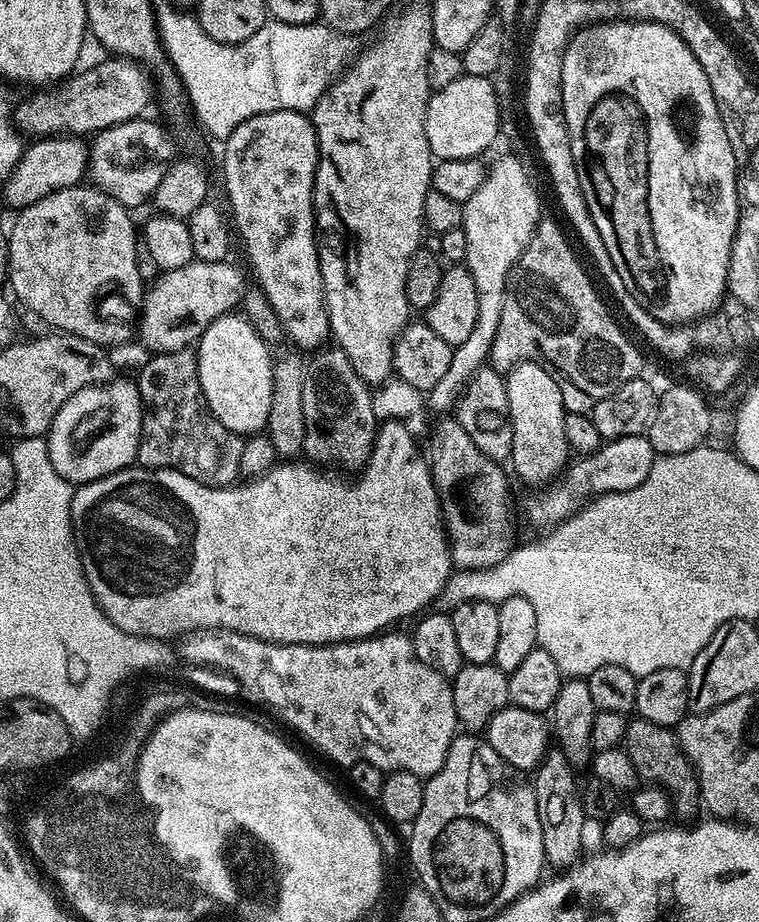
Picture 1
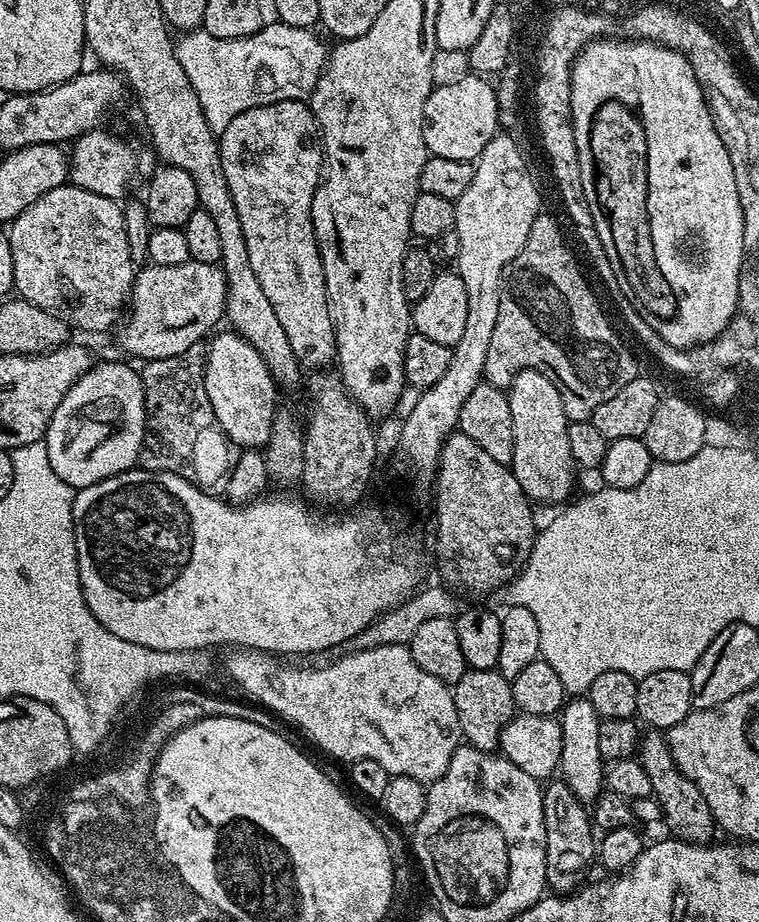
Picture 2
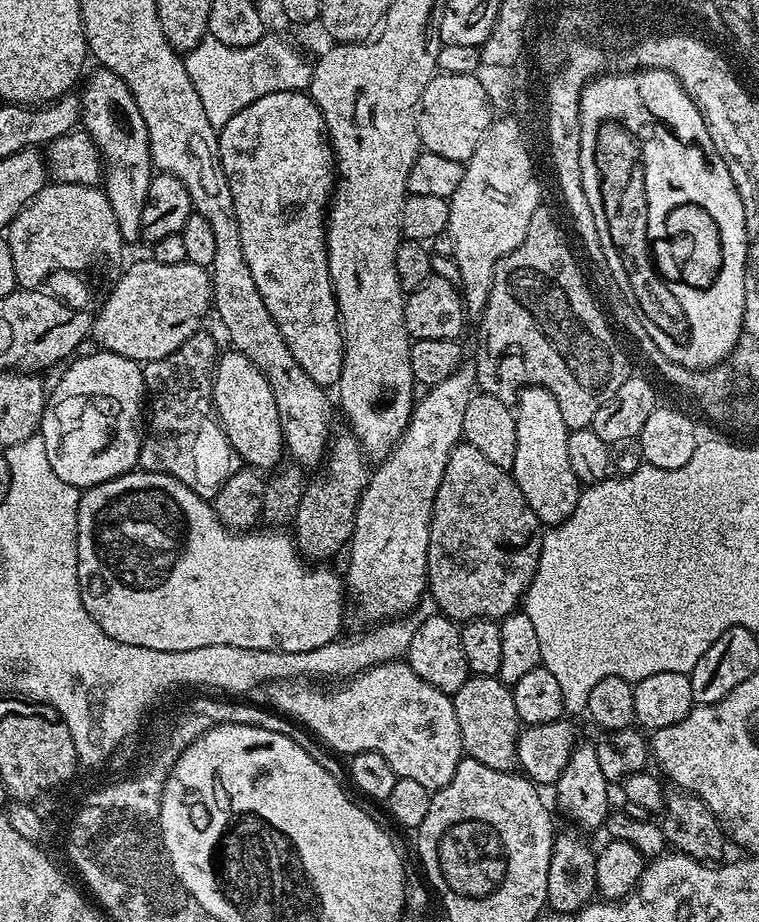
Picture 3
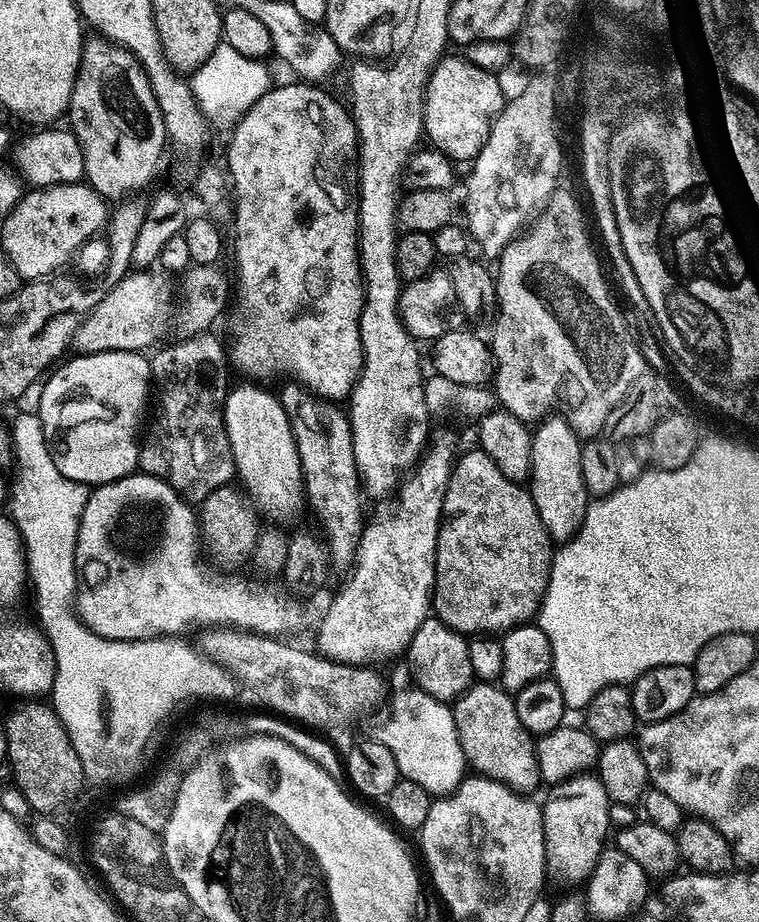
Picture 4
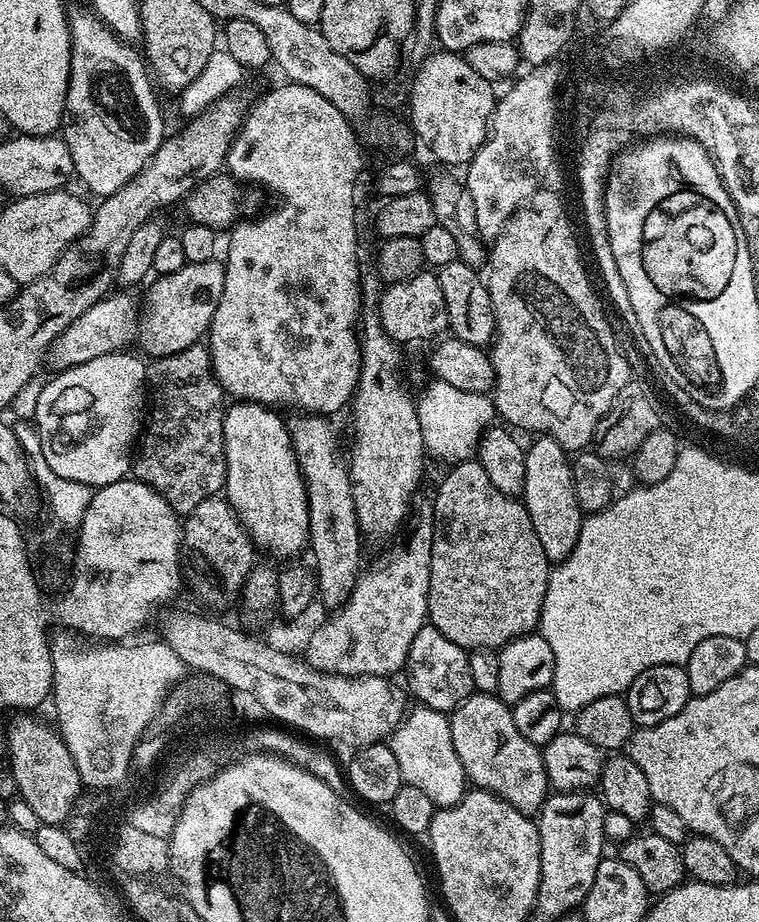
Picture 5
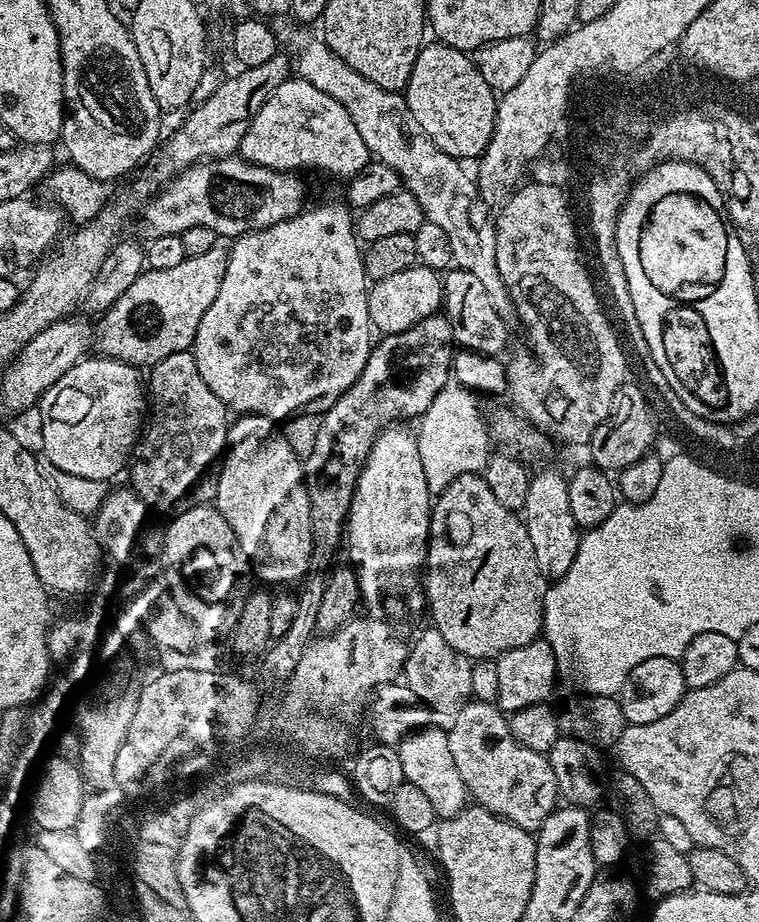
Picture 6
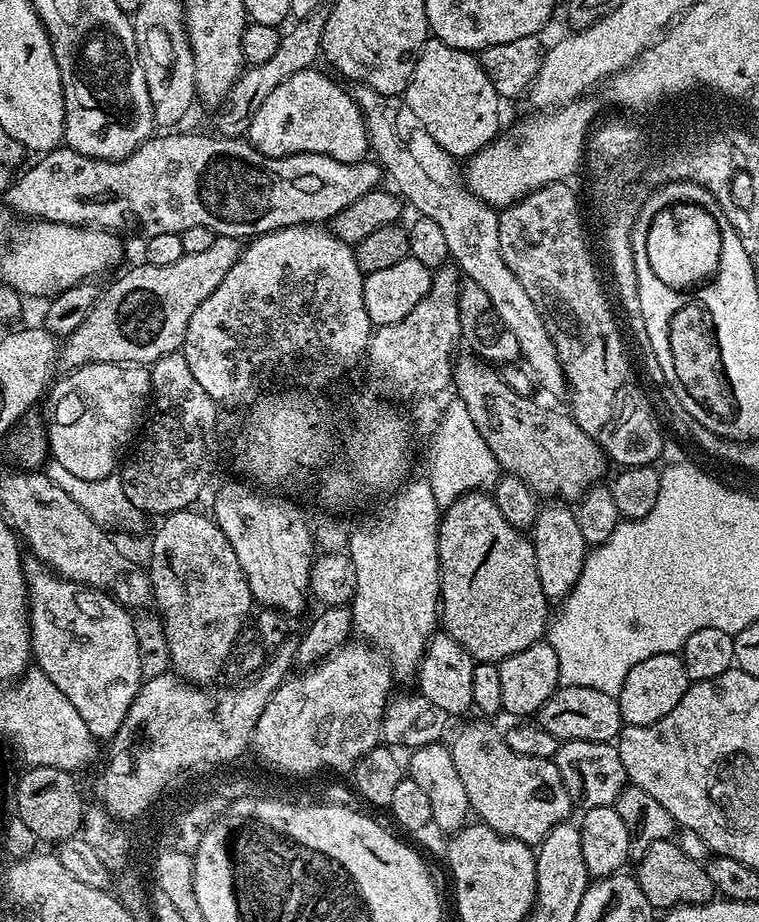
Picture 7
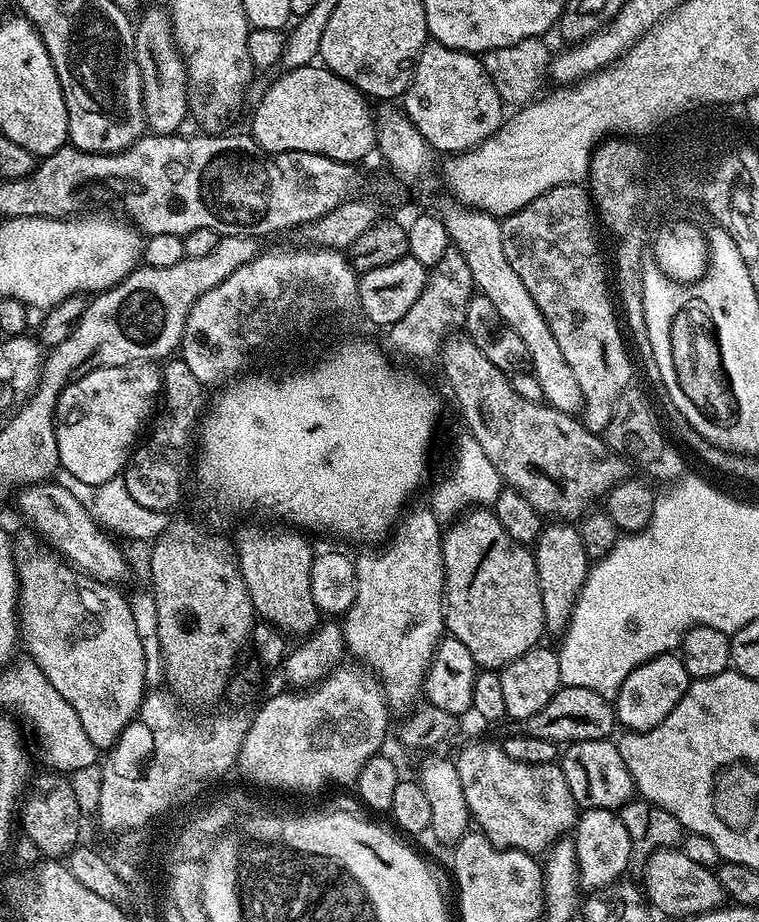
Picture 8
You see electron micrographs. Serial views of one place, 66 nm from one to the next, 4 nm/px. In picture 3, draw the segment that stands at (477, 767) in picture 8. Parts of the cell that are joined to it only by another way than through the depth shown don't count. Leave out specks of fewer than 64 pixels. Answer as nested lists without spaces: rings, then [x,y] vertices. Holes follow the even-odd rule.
[[[469,675],[466,686],[452,697],[458,730],[462,734],[463,755],[482,762],[492,770],[513,771],[516,762],[516,737],[522,731],[518,710],[514,710],[512,689],[495,676]]]

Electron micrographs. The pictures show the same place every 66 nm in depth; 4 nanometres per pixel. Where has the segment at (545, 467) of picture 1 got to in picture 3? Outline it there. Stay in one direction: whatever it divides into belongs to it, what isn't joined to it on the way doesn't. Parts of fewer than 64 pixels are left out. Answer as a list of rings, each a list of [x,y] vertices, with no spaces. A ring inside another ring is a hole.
[[[528,386],[519,393],[514,411],[518,430],[518,450],[514,456],[514,466],[510,471],[516,480],[516,485],[522,490],[526,502],[530,502],[530,510],[538,514],[541,525],[555,526],[566,522],[566,518],[574,514],[574,506],[578,506],[582,482],[574,474],[574,466],[570,466],[570,450],[566,446],[570,430],[562,418],[562,410],[550,389]]]

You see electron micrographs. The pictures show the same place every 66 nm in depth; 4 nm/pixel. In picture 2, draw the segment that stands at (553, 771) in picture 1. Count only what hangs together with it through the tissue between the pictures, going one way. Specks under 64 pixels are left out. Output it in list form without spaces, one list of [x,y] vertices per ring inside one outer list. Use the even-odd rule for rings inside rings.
[[[553,779],[545,783],[543,789],[547,887],[556,894],[571,894],[585,883],[584,875],[598,856],[598,840],[595,835],[592,837],[594,821],[585,801],[580,800],[563,779]]]

